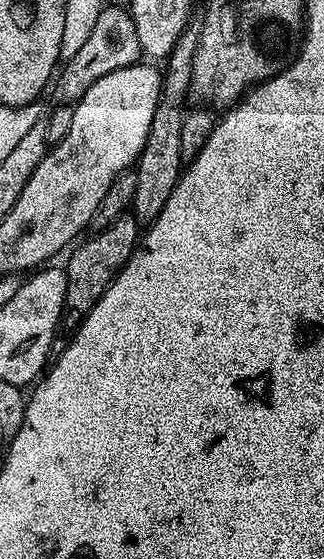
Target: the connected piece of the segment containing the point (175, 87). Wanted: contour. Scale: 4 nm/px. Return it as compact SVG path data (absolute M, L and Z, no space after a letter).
M188 23L177 38L173 50L165 58L167 68L162 69L163 89L157 102L157 114L153 114L153 126L149 126L145 146L133 165L133 171L137 174L137 194L133 194L130 211L143 226L150 226L157 218L157 214L165 210L169 194L173 194L173 190L179 184L179 177L183 175L185 167L185 161L181 158L181 126L185 115L183 103L189 100L193 54L197 50L198 41L199 24Z

